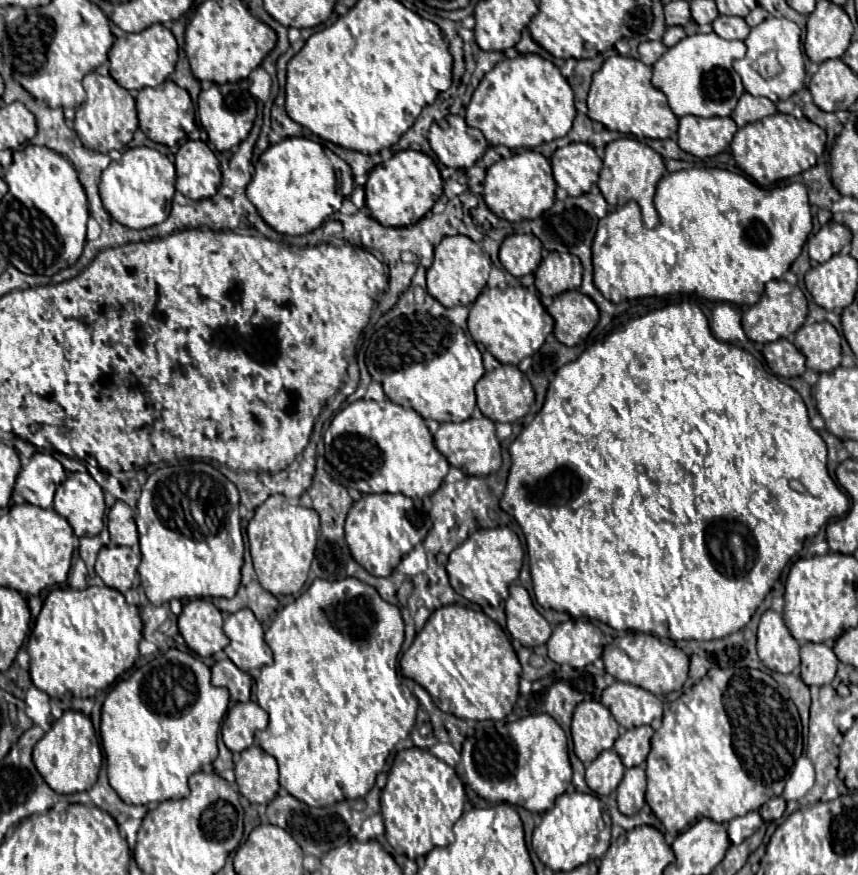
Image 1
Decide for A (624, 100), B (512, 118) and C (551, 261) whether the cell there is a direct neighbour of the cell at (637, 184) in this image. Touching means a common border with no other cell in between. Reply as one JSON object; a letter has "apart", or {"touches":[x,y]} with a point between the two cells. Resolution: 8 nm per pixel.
{"A":{"touches":[636,138]},"B":"apart","C":"apart"}

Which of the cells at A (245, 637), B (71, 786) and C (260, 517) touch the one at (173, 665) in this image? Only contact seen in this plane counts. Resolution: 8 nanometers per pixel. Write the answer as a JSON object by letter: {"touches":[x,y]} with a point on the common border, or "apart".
{"A":"apart","B":{"touches":[100,745]},"C":"apart"}

